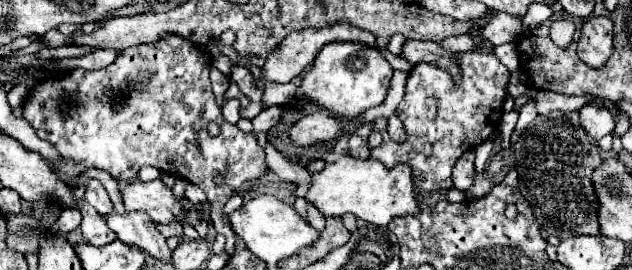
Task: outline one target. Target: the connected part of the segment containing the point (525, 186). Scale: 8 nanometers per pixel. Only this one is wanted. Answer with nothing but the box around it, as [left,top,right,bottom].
[464,111,600,241]

